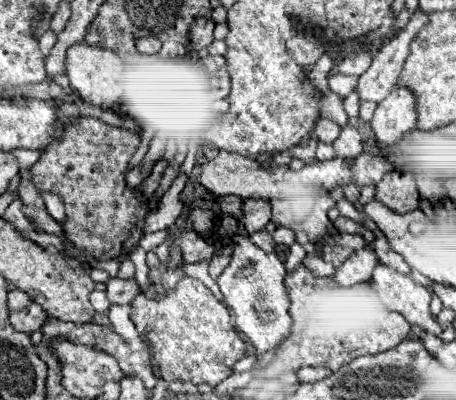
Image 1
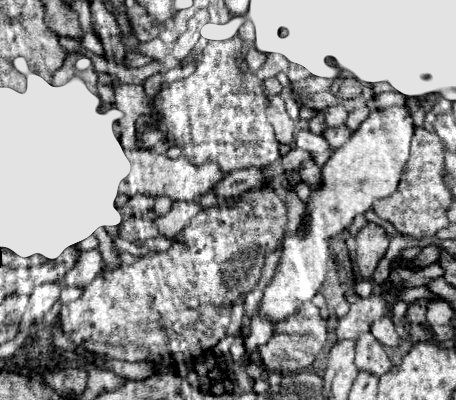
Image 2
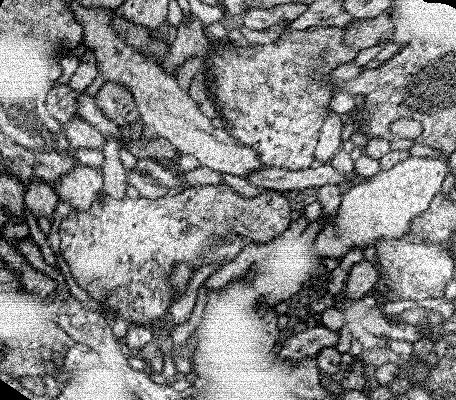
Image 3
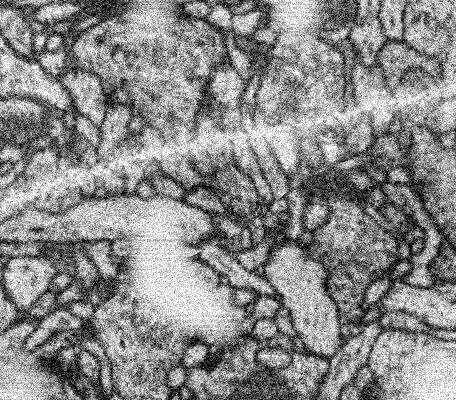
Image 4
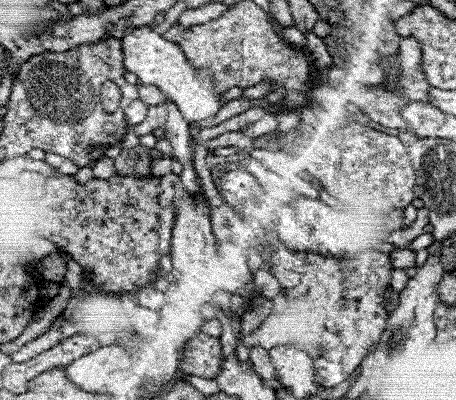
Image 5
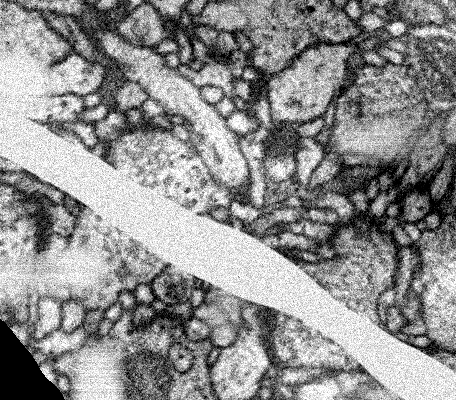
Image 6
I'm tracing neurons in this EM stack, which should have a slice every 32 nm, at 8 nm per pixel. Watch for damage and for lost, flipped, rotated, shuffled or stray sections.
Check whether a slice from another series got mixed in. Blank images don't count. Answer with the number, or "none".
none

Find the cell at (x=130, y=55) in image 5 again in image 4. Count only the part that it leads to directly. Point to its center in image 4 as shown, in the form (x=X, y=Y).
(x=299, y=279)

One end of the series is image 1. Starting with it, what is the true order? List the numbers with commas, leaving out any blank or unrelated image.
1, 6, 5, 4, 3, 2

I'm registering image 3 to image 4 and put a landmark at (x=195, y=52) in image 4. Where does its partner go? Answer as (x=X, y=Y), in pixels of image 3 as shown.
(x=141, y=286)

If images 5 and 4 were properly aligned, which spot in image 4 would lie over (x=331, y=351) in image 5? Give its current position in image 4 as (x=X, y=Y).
(x=107, y=53)

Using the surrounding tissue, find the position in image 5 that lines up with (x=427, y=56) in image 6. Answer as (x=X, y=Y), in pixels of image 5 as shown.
(x=440, y=199)

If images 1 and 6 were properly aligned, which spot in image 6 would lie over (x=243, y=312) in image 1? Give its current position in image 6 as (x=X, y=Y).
(x=329, y=84)

